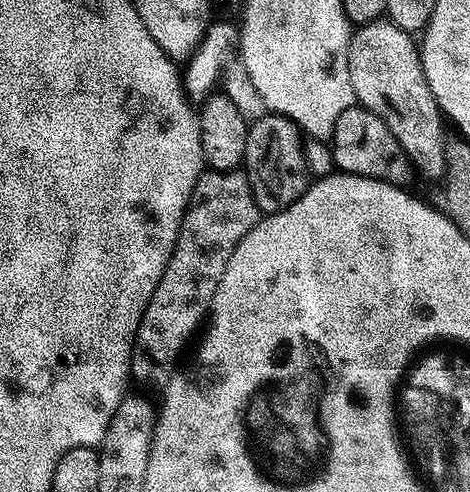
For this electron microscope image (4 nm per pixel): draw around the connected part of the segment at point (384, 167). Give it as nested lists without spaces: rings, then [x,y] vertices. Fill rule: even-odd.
[[[354,105],[339,113],[331,146],[338,172],[378,179],[384,183],[392,183],[395,187],[405,187],[408,184],[411,164],[404,149],[399,145],[399,141],[395,141],[387,125],[383,125],[383,121],[379,121],[379,117],[375,117],[375,113],[371,113],[366,107]]]

